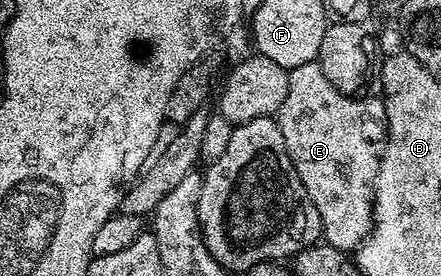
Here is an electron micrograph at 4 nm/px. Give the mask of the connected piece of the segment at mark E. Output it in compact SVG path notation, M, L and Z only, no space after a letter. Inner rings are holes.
M314 61L289 71L287 97L275 115L279 132L283 132L283 144L287 144L287 156L291 156L299 180L319 212L324 241L346 252L356 251L373 229L373 182L377 179L377 164L385 150L387 137L384 101L380 97L365 97L336 90Z

